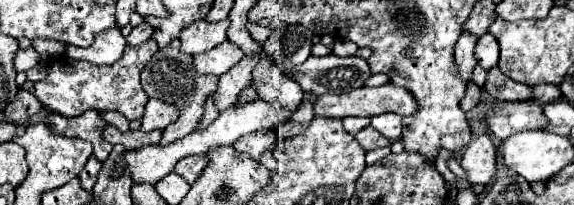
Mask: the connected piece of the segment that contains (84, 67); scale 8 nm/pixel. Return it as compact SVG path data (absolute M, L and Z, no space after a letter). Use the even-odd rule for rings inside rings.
M151 39L139 47L127 45L125 55L117 63L101 65L101 67L93 65L93 63L69 59L69 57L55 59L51 63L47 79L35 83L35 97L45 107L49 107L53 113L59 113L65 117L77 117L77 115L85 113L87 109L99 109L99 111L119 111L129 121L141 119L149 97L143 91L139 75L157 49L159 49L157 43L153 43Z

